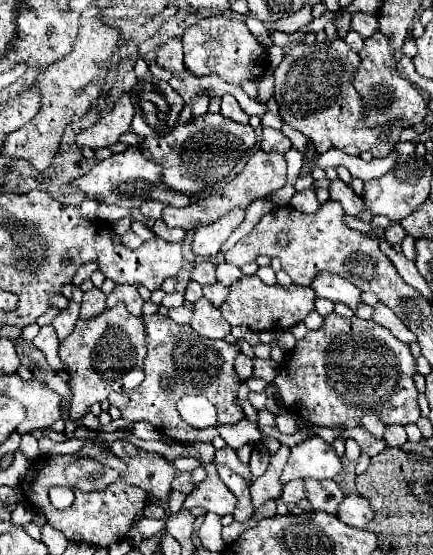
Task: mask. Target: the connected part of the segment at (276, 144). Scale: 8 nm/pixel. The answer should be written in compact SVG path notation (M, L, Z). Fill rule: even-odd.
M263 127L263 135L261 135L261 149L267 153L279 151L279 153L287 153L291 149L291 141L281 133L275 131L271 127Z

